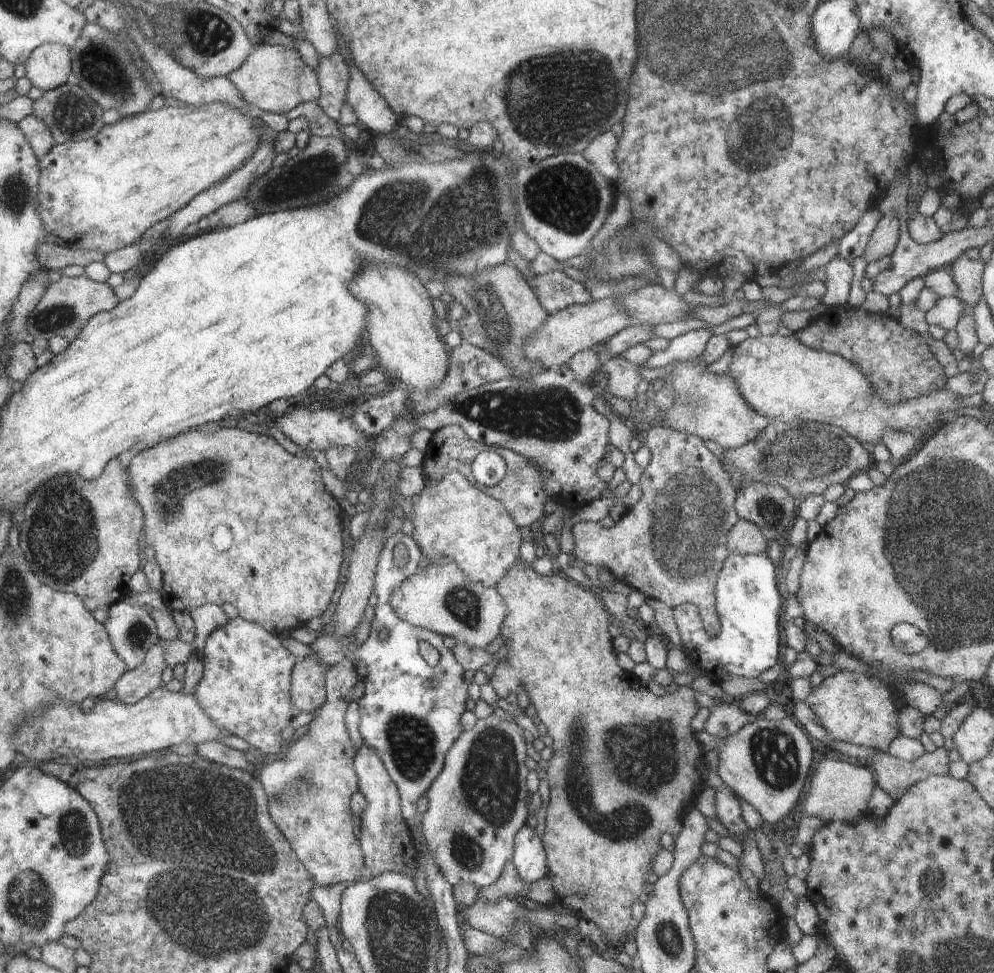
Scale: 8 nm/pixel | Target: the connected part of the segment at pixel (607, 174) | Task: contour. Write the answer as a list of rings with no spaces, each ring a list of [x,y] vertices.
[[[604,132],[598,138],[590,142],[590,146],[584,152],[584,158],[596,166],[596,170],[606,180],[618,180],[618,166],[614,162],[614,150],[618,146],[618,140],[612,132]]]

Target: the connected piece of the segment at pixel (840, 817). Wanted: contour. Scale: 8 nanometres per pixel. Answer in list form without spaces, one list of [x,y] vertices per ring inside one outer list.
[[[828,756],[810,775],[803,796],[806,797],[802,808],[804,816],[818,816],[825,823],[836,821],[853,823],[857,818],[868,813],[868,801],[872,796],[875,783],[875,775],[868,768],[838,761]]]

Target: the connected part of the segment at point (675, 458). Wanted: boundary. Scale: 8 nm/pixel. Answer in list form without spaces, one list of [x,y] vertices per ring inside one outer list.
[[[656,421],[652,426],[644,428],[641,435],[641,440],[650,449],[651,459],[648,466],[643,470],[639,482],[643,495],[641,499],[632,505],[628,513],[624,515],[622,520],[615,524],[615,526],[606,528],[602,527],[600,523],[594,521],[580,521],[573,525],[573,554],[578,561],[585,562],[586,564],[593,564],[600,568],[607,568],[610,573],[614,574],[617,578],[617,583],[629,585],[632,589],[643,592],[646,597],[651,597],[655,600],[660,600],[674,608],[684,603],[692,603],[698,607],[699,615],[703,620],[706,632],[711,635],[717,635],[720,632],[721,624],[719,621],[719,614],[717,613],[715,604],[715,586],[717,578],[724,561],[730,556],[731,552],[727,548],[727,538],[730,529],[738,522],[739,516],[735,509],[735,498],[737,491],[732,487],[730,482],[730,475],[722,467],[720,459],[712,453],[705,445],[704,440],[699,436],[691,435],[676,429],[672,429],[659,421]]]

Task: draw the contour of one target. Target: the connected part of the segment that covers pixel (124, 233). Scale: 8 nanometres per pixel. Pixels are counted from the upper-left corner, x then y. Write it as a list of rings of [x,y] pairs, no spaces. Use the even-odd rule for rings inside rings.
[[[212,103],[204,106],[165,106],[161,110],[144,111],[137,115],[124,117],[113,125],[105,124],[99,130],[99,133],[95,134],[92,138],[79,141],[70,139],[68,142],[55,144],[48,153],[39,158],[40,172],[38,177],[37,211],[47,232],[47,242],[61,247],[68,246],[71,249],[100,251],[104,256],[136,243],[151,226],[162,222],[162,220],[169,216],[173,216],[196,195],[206,189],[210,189],[210,186],[214,183],[218,183],[224,176],[240,168],[241,164],[244,164],[243,162],[246,162],[253,155],[253,152],[259,145],[259,138],[266,132],[266,127],[264,126],[259,132],[259,129],[254,125],[254,120],[244,116],[226,103]]]

